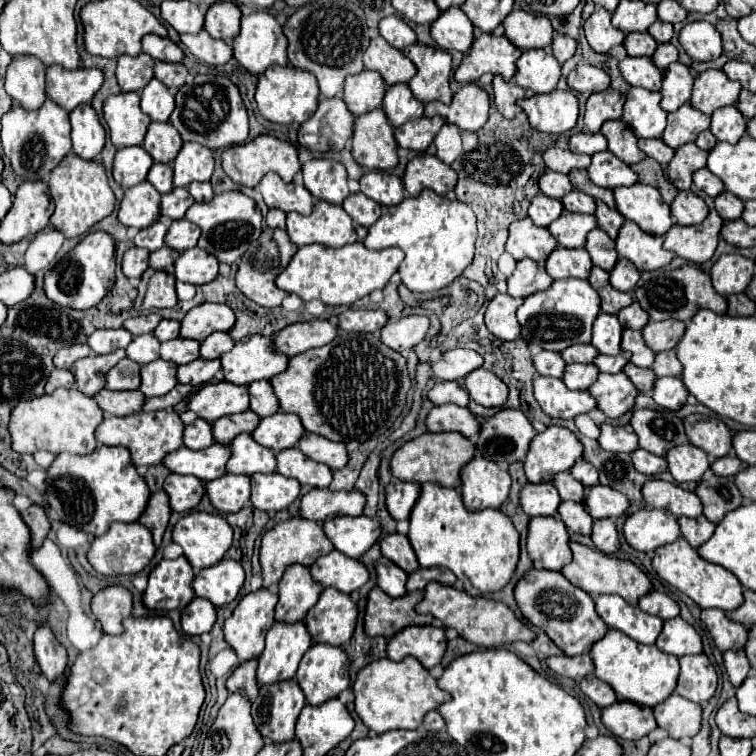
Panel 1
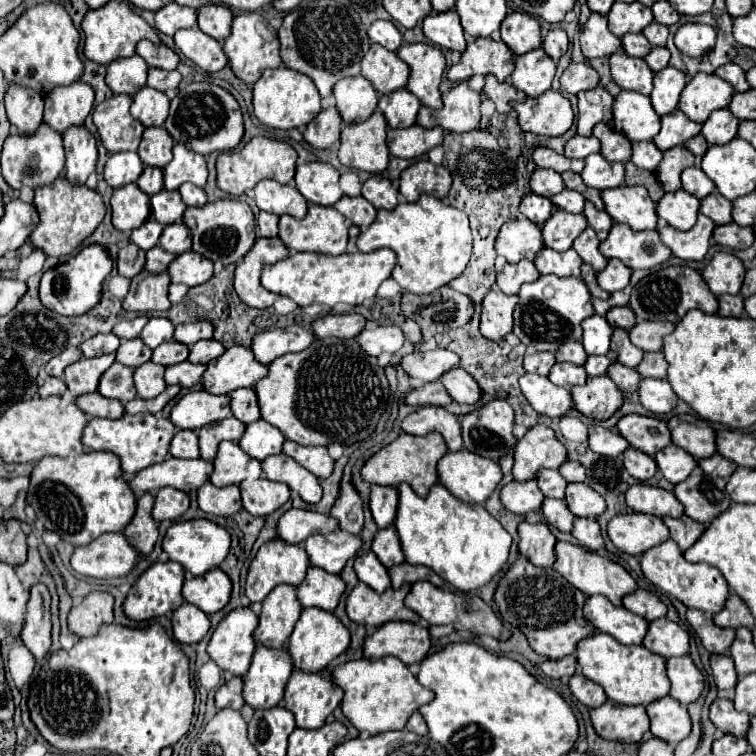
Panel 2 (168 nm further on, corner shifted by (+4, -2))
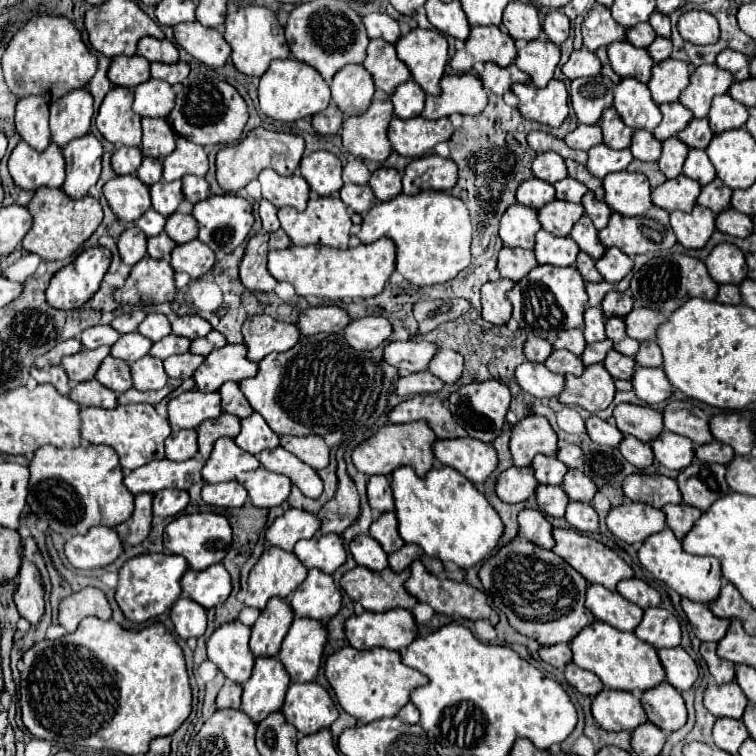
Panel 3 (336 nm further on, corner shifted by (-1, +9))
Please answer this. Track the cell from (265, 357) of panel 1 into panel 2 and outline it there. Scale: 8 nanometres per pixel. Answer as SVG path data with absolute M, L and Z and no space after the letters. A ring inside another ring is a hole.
M233 346L223 356L211 360L203 374L203 388L211 394L229 394L237 388L253 388L269 372L267 364L255 360L253 350ZM223 390L223 392L217 392Z

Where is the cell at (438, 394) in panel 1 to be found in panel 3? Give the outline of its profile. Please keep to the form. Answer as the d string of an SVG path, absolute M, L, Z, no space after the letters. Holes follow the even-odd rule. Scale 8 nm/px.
M420 371L420 373L410 373L408 377L400 377L396 381L394 393L400 397L410 397L410 395L424 395L424 393L436 393L442 389L442 381L438 377L434 377L428 371Z

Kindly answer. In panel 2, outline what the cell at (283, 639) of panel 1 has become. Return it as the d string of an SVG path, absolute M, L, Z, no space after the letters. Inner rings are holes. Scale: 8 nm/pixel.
M255 648L253 662L245 674L243 698L253 708L273 708L281 702L285 684L293 672L287 648Z

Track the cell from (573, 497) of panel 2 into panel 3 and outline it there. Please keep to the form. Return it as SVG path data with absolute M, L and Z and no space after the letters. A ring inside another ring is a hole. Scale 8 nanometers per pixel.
M568 469L566 477L562 481L562 489L566 491L568 499L572 499L572 501L588 503L596 495L596 485L578 469Z

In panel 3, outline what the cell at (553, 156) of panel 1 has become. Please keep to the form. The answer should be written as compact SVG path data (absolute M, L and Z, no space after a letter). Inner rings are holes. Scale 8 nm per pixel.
M530 131L528 133L528 145L534 149L536 153L542 153L546 151L556 151L560 153L564 159L574 159L578 163L586 163L586 153L584 151L576 151L576 149L570 149L562 139L550 135L550 133L542 133L542 131Z

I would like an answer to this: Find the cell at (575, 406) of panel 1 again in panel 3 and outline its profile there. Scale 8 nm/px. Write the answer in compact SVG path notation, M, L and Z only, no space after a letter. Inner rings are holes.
M524 361L516 367L516 381L524 393L538 399L556 397L564 389L564 377L548 371L544 363Z

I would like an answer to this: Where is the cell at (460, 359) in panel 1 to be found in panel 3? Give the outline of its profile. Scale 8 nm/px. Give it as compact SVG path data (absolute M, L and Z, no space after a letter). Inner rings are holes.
M392 341L384 347L382 359L396 367L398 371L424 371L430 363L430 357L436 353L436 345L428 341Z

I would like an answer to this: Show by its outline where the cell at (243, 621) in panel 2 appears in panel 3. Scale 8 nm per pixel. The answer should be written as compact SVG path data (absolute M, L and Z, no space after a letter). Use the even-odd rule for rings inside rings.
M232 621L216 629L206 643L208 659L218 665L226 679L238 685L244 685L246 679L250 679L254 667L254 657L248 649L248 639L250 627Z

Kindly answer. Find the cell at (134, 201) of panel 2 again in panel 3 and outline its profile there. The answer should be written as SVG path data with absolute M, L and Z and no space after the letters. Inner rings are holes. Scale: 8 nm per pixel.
M132 175L110 179L104 185L104 197L108 199L112 213L124 223L134 223L142 213L150 209L148 187Z

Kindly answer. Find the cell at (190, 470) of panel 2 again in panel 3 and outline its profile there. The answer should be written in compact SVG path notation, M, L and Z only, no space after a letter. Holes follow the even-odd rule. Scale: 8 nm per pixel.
M152 461L150 465L142 465L124 477L124 485L132 495L138 493L158 493L162 489L188 489L190 485L200 481L202 461Z

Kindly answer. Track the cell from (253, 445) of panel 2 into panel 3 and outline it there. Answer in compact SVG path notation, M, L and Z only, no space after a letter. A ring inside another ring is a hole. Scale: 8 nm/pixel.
M258 413L242 419L242 431L234 441L242 451L250 455L258 455L264 449L276 449L280 445L280 437L274 435L274 431Z

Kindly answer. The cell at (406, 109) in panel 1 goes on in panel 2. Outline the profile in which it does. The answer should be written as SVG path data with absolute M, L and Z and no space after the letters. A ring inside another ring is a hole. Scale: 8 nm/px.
M397 90L397 92L381 96L379 108L385 114L387 124L391 128L409 128L415 124L415 116L417 116L421 104L411 92Z

